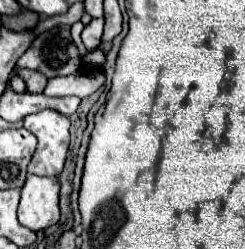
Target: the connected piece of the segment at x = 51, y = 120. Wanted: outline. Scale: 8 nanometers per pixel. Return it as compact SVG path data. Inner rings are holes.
M40 111L24 119L24 129L36 135L38 149L28 165L32 175L60 175L68 145L70 145L70 119L58 111Z

